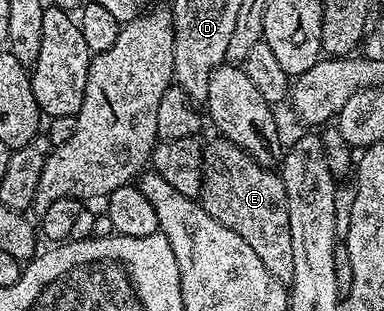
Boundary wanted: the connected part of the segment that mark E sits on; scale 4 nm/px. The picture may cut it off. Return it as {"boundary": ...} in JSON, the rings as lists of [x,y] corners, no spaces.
{"boundary":[[[219,136],[213,137],[212,143],[204,146],[204,163],[202,164],[202,188],[198,199],[201,206],[218,224],[230,228],[230,232],[238,232],[254,252],[258,252],[258,260],[266,264],[270,276],[288,284],[294,276],[293,243],[290,241],[290,219],[287,212],[286,188],[283,180],[275,169],[258,164],[254,156],[242,152],[238,144]]]}

